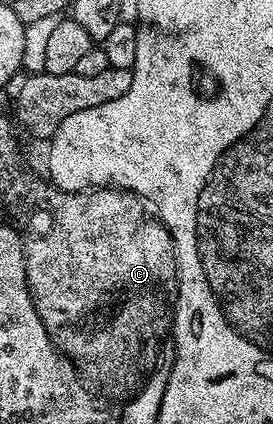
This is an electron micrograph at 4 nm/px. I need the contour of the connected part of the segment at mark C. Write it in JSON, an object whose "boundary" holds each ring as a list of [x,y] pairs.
{"boundary":[[[46,185],[34,203],[34,212],[31,213],[30,220],[28,218],[25,220],[22,235],[22,248],[26,258],[26,272],[32,301],[36,305],[40,321],[44,321],[44,325],[48,329],[51,343],[77,367],[79,376],[87,384],[98,383],[97,390],[99,392],[102,390],[108,398],[115,399],[114,403],[118,405],[121,405],[123,401],[142,399],[150,381],[156,377],[156,369],[158,369],[158,361],[160,361],[164,345],[174,343],[172,328],[178,289],[178,265],[174,254],[174,241],[166,229],[166,224],[154,217],[149,219],[145,209],[147,210],[143,200],[134,192],[116,187],[100,187],[89,191],[59,191],[53,185]]]}

